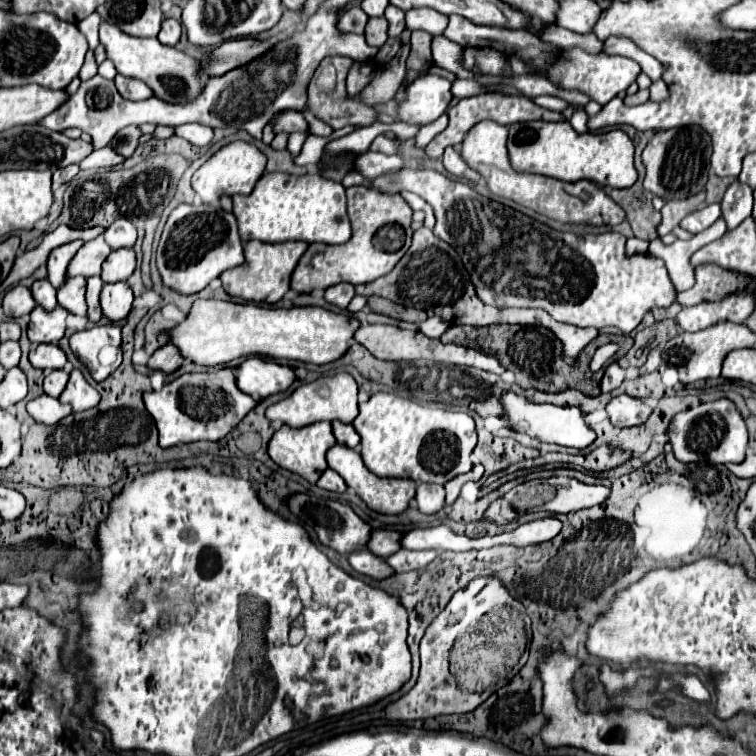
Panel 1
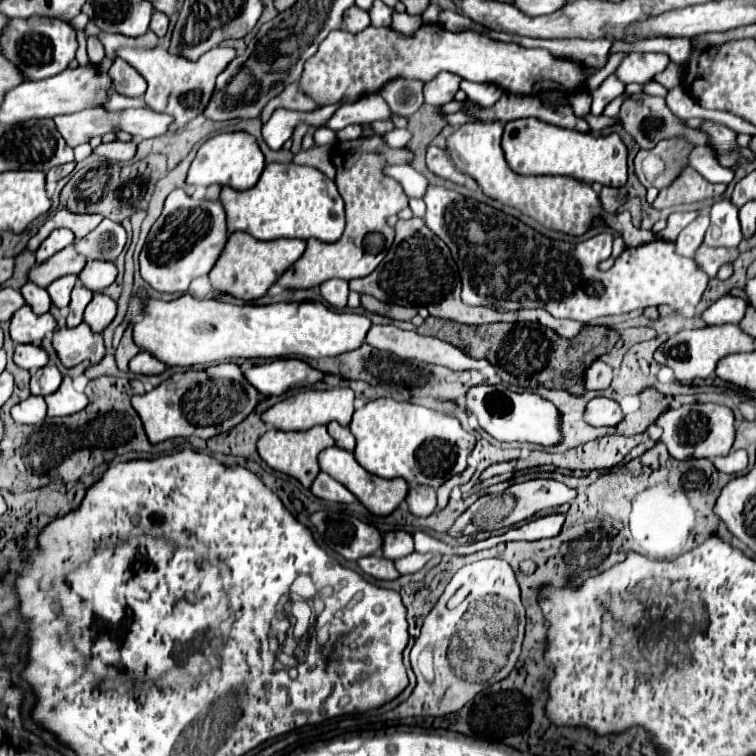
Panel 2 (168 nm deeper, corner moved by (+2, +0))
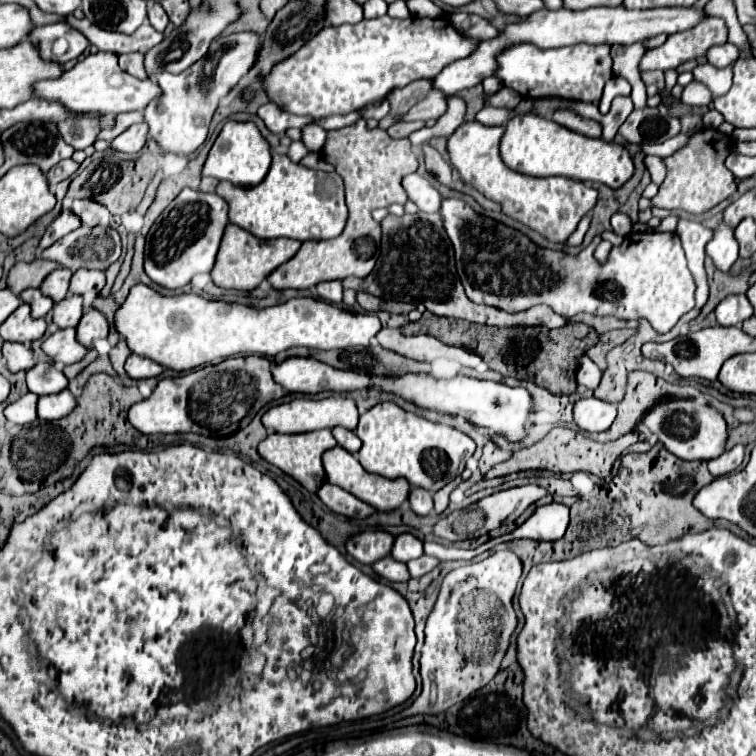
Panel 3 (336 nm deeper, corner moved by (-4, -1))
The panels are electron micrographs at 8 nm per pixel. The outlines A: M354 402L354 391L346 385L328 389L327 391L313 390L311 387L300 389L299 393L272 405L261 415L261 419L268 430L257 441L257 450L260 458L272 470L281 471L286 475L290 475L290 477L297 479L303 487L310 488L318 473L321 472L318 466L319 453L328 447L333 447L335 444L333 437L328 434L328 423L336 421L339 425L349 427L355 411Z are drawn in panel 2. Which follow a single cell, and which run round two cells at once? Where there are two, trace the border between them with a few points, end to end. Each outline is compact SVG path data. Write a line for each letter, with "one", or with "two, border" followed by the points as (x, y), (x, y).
A: two, border (326, 426), (319, 424), (306, 430), (290, 431), (279, 430), (273, 427), (268, 429)

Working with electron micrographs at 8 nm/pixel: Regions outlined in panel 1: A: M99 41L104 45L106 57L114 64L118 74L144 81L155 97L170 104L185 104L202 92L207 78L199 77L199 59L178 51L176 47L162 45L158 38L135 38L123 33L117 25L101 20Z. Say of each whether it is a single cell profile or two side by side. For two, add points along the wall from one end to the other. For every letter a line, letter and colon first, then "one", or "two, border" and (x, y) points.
A: one

